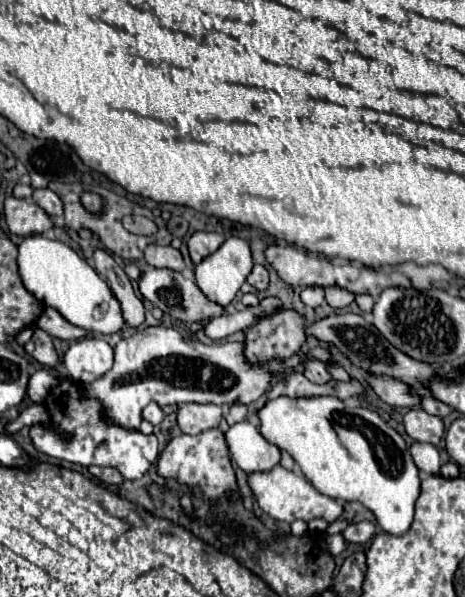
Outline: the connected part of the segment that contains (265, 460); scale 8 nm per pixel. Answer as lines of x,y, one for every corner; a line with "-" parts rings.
249,421
231,425
225,433
225,441
229,445
231,461
245,473
271,471
279,463
279,447
269,443

